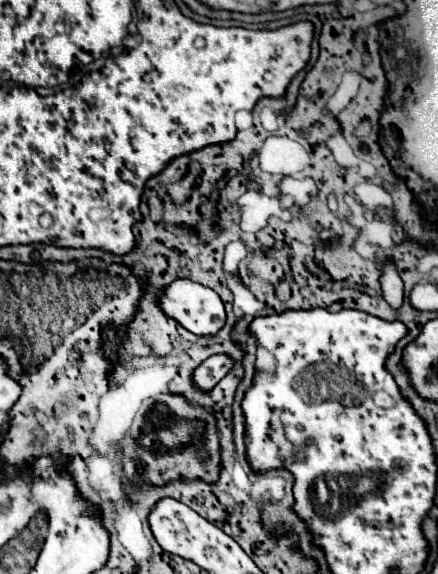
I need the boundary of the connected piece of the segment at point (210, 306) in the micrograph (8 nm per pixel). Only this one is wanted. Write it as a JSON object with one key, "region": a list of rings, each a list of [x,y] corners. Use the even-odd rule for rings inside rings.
{"region":[[[176,279],[160,297],[160,307],[198,336],[214,335],[226,323],[222,299],[212,289],[188,279]]]}

